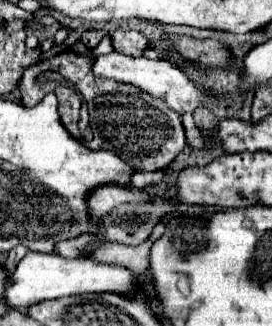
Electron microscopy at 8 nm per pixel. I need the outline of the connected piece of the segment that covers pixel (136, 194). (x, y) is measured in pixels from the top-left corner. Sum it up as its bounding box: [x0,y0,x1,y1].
[89,185,153,221]

